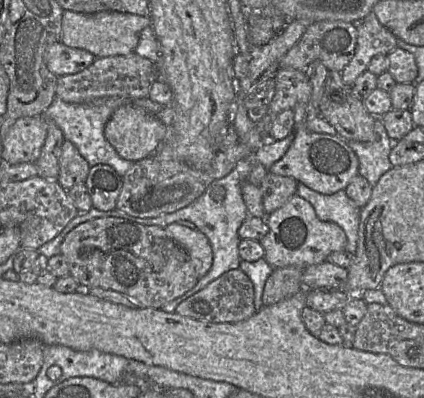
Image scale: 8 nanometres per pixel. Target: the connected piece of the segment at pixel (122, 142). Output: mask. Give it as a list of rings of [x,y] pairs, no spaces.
[[[132,105],[117,108],[104,129],[105,138],[118,155],[132,162],[154,154],[167,133],[168,127],[157,117]]]

